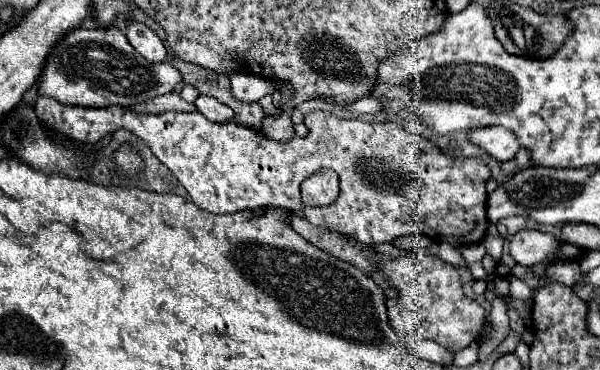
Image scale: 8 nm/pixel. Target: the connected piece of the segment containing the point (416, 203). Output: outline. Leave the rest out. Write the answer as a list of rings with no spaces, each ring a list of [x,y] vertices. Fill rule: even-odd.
[[[39,96],[35,104],[37,116],[53,130],[83,142],[95,144],[105,134],[115,132],[117,128],[127,128],[139,136],[151,152],[177,176],[191,196],[191,202],[201,210],[211,214],[229,214],[239,210],[257,210],[257,208],[283,208],[289,212],[299,212],[303,208],[299,186],[305,178],[321,168],[331,168],[339,174],[341,190],[339,198],[323,208],[309,208],[309,222],[313,226],[339,232],[351,240],[363,244],[373,242],[393,242],[399,236],[423,232],[437,242],[447,242],[451,246],[463,248],[469,244],[479,244],[485,238],[489,220],[487,220],[487,190],[485,184],[491,178],[489,166],[481,158],[457,160],[443,154],[435,144],[425,136],[417,136],[401,126],[401,122],[363,122],[363,120],[345,120],[327,110],[309,112],[303,122],[309,128],[307,136],[293,136],[289,142],[275,142],[267,138],[261,130],[237,124],[237,122],[211,122],[201,112],[163,112],[163,114],[137,114],[123,106],[107,108],[85,108],[85,106],[63,106],[51,96]]]

